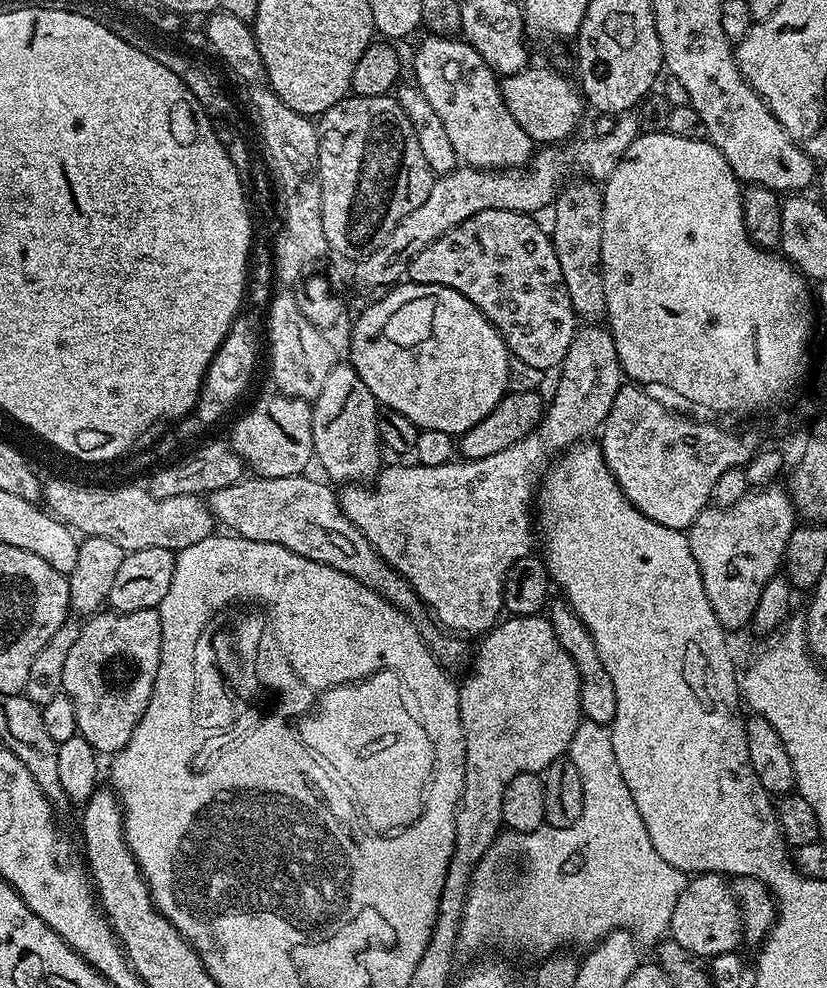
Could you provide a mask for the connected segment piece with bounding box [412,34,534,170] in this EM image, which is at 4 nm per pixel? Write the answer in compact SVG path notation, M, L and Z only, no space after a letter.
M431 34L425 37L417 46L416 57L412 60L412 68L416 71L414 83L426 102L434 106L438 118L442 118L457 157L473 168L515 170L527 165L534 155L534 141L526 134L526 130L522 130L522 126L518 126L518 122L514 122L514 114L510 114L500 93L500 81L496 73L490 70L490 66L486 66L482 54L478 54L478 50L474 50L474 46L470 46L462 38Z

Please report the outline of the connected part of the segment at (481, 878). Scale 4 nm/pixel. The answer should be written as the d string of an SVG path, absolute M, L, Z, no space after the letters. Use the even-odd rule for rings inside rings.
M582 722L570 738L566 756L576 763L582 778L584 801L578 822L565 828L545 826L533 832L501 831L492 843L492 853L480 861L472 878L464 907L464 925L460 927L460 939L465 945L509 944L544 958L570 946L566 944L591 946L612 932L635 929L639 920L667 922L673 916L678 894L688 885L689 877L670 866L670 862L654 850L654 842L650 842L650 834L646 834L646 822L642 822L642 814L638 814L638 806L634 806L634 798L630 798L630 790L626 782L622 782L618 758L614 758L611 727ZM508 860L517 860L520 869L516 872Z

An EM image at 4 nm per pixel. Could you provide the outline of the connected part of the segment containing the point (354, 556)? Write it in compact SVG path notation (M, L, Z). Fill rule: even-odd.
M308 474L290 478L245 478L222 490L207 493L206 503L217 525L225 524L231 535L254 542L281 544L286 550L294 550L294 554L302 554L302 558L342 570L342 574L350 574L350 578L373 588L379 596L386 598L386 602L412 619L420 629L421 638L445 665L458 663L464 656L465 641L441 630L431 619L424 620L426 609L414 589L377 554L374 546L370 546L366 534L346 518L340 508L339 495L320 480L311 480Z

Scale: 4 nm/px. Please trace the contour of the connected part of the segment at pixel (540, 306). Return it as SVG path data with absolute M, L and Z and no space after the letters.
M482 210L482 214L466 218L466 222L430 242L426 250L412 259L406 276L413 284L441 284L458 290L458 294L482 310L517 361L520 359L528 368L556 370L563 365L566 350L570 350L570 342L576 337L578 317L570 302L570 294L566 294L566 282L562 278L562 266L558 266L552 237L532 220L535 219L527 212Z

